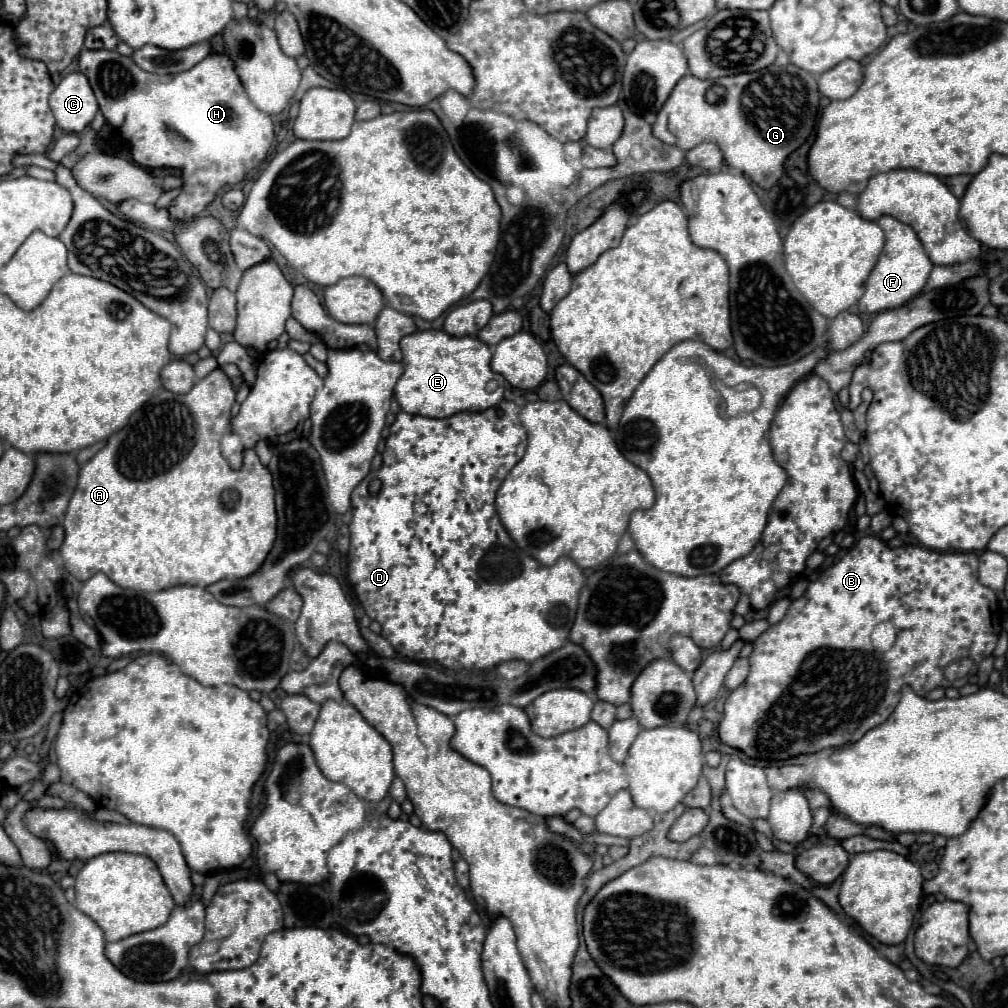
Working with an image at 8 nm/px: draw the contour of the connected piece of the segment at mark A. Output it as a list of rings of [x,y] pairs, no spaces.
[[[217,368],[217,370],[213,370],[209,376],[205,376],[203,380],[199,380],[199,382],[191,388],[191,392],[187,392],[187,394],[183,394],[183,396],[181,396],[181,394],[167,392],[167,390],[159,390],[159,392],[155,392],[155,396],[153,396],[141,410],[137,410],[137,412],[129,418],[127,426],[109,438],[107,446],[105,446],[103,450],[99,450],[99,452],[97,452],[97,454],[95,454],[95,456],[81,468],[81,472],[79,472],[79,484],[77,484],[77,488],[75,488],[75,494],[73,494],[73,498],[71,498],[71,502],[69,502],[69,508],[67,508],[67,512],[65,512],[65,518],[63,518],[65,538],[63,538],[63,544],[61,544],[59,552],[61,552],[61,558],[63,558],[63,562],[65,562],[65,574],[67,574],[67,580],[70,576],[77,578],[77,580],[89,580],[95,572],[103,572],[103,574],[107,574],[111,580],[115,580],[115,584],[123,584],[123,588],[141,590],[141,592],[159,592],[159,590],[163,590],[163,588],[171,588],[171,586],[175,586],[175,584],[199,584],[199,586],[207,588],[207,586],[211,586],[211,584],[215,584],[215,582],[219,582],[219,580],[237,580],[237,578],[245,578],[245,576],[249,576],[251,572],[255,572],[255,570],[263,564],[265,556],[269,554],[269,550],[271,550],[271,546],[273,546],[273,542],[275,542],[275,524],[277,524],[277,516],[275,516],[275,500],[273,500],[273,498],[275,498],[275,490],[273,490],[273,484],[271,484],[271,474],[269,474],[269,470],[259,462],[255,450],[247,450],[247,452],[245,452],[245,466],[243,466],[241,470],[237,470],[237,472],[231,470],[229,464],[227,464],[227,460],[221,456],[219,442],[221,442],[221,436],[229,430],[231,406],[233,406],[233,404],[235,404],[235,390],[233,390],[229,378]]]

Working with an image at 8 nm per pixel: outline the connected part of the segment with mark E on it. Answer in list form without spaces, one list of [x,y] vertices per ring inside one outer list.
[[[425,330],[399,342],[405,372],[395,386],[403,412],[427,418],[447,418],[465,410],[487,410],[503,400],[503,378],[491,372],[491,350],[475,336],[455,338],[443,330]]]

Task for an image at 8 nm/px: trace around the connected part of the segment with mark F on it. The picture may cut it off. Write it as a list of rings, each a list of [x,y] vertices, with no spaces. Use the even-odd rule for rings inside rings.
[[[883,216],[877,220],[877,224],[883,228],[885,232],[885,248],[879,256],[877,266],[873,268],[867,286],[865,286],[865,294],[859,300],[859,312],[861,314],[875,314],[875,312],[883,312],[889,308],[897,308],[903,306],[907,300],[915,298],[917,294],[921,294],[923,286],[929,280],[931,274],[931,260],[927,258],[921,240],[917,238],[915,230],[891,216]]]

